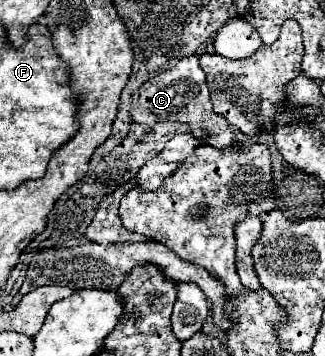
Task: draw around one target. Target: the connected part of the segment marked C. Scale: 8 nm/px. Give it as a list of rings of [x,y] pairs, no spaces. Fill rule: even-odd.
[[[197,55],[183,57],[175,69],[165,71],[143,83],[131,97],[131,117],[135,123],[155,125],[161,121],[179,121],[187,123],[191,135],[201,141],[201,145],[211,145],[217,149],[235,149],[237,147],[237,133],[211,109],[209,89],[205,83],[205,73],[199,67]]]

